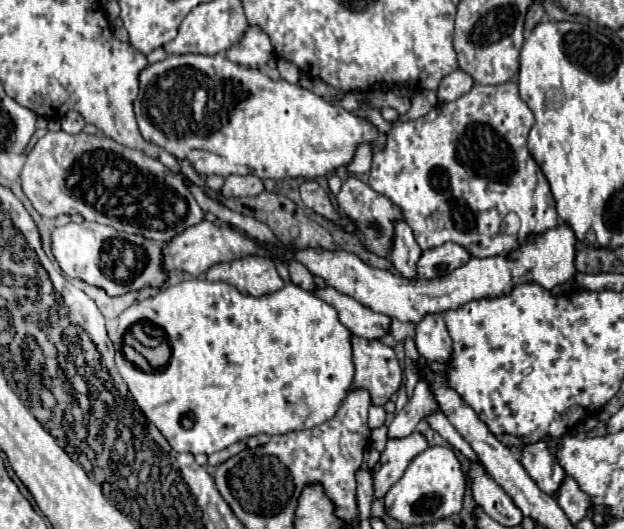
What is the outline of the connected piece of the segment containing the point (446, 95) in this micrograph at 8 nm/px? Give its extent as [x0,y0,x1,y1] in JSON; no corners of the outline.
[438,70,474,102]

